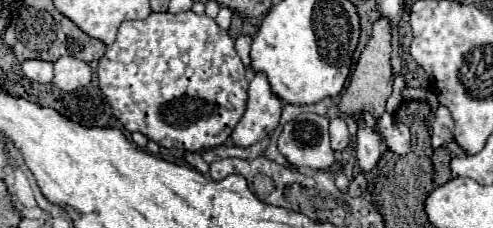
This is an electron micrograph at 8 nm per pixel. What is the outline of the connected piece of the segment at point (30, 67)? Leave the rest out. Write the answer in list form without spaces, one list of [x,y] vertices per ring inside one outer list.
[[[26,60],[22,64],[22,72],[28,80],[38,82],[38,84],[50,84],[54,74],[52,74],[52,64],[44,60]]]

